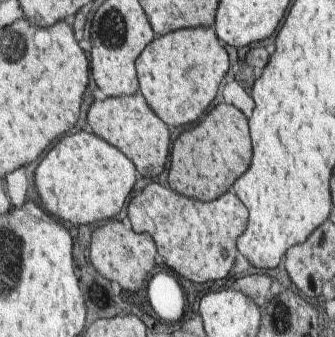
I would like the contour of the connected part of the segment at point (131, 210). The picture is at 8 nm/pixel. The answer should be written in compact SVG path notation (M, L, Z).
M153 181L145 182L141 193L131 199L127 213L133 231L148 233L155 238L165 265L193 283L223 279L231 271L237 257L237 241L247 229L250 218L249 208L237 199L235 193L205 203L183 197L173 188L167 189Z

